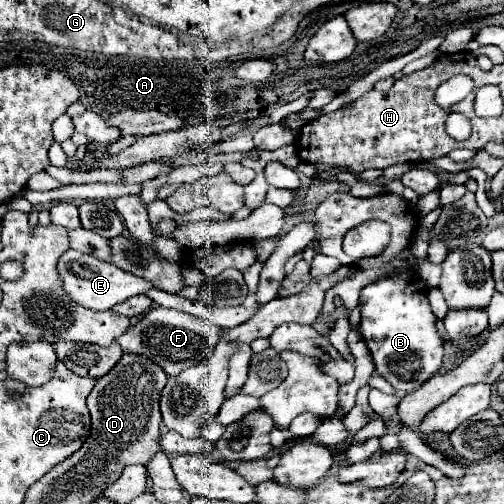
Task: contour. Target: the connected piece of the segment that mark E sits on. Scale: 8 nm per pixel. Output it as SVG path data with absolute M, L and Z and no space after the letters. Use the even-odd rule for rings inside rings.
M66 250L60 256L60 276L64 280L64 290L66 294L70 294L70 298L78 304L82 304L84 308L92 308L92 310L110 310L114 304L120 304L136 294L144 294L146 290L152 288L152 282L144 280L144 278L136 278L120 268L116 268L110 262L100 262L90 254L84 252L76 252L76 250ZM66 258L66 272L62 270L62 260Z

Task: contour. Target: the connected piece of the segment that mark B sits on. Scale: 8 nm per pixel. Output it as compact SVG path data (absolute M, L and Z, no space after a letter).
M388 272L376 282L370 282L360 292L362 322L360 334L364 336L376 370L396 388L414 392L430 380L442 366L444 338L436 330L436 316L430 310L428 286L416 272Z

